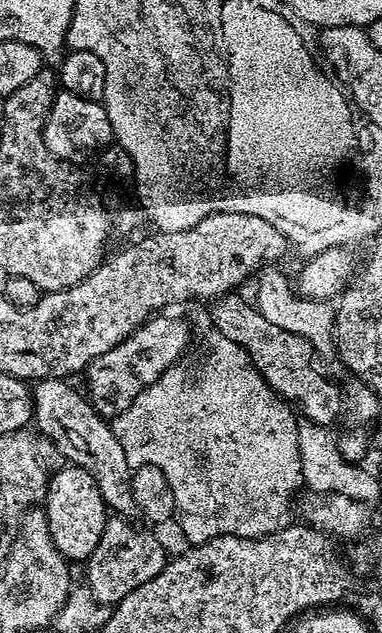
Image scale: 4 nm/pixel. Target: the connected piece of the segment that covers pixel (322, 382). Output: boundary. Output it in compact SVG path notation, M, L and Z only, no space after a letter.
M233 291L211 302L215 332L246 350L252 366L259 371L280 401L291 403L301 414L304 412L311 424L328 427L340 405L340 389L312 366L312 345L302 335L294 335L294 331L282 331L282 327L274 327L274 323L263 317L251 300L243 301L240 295Z

